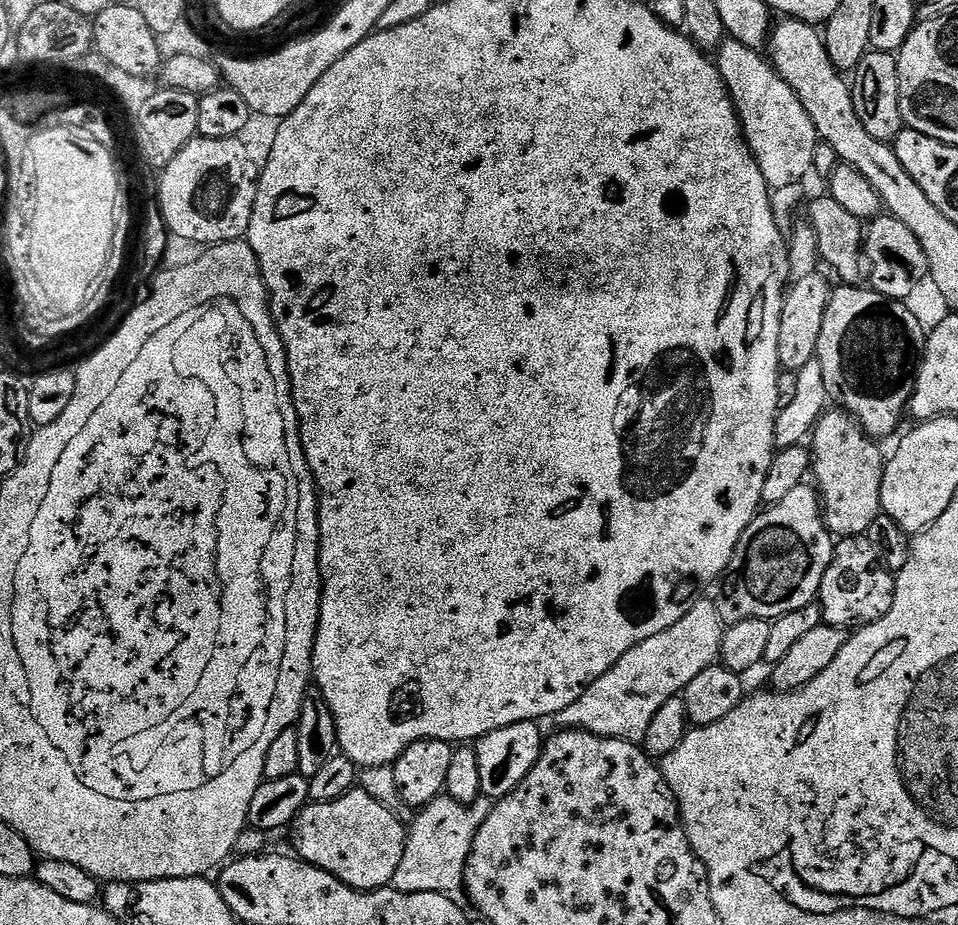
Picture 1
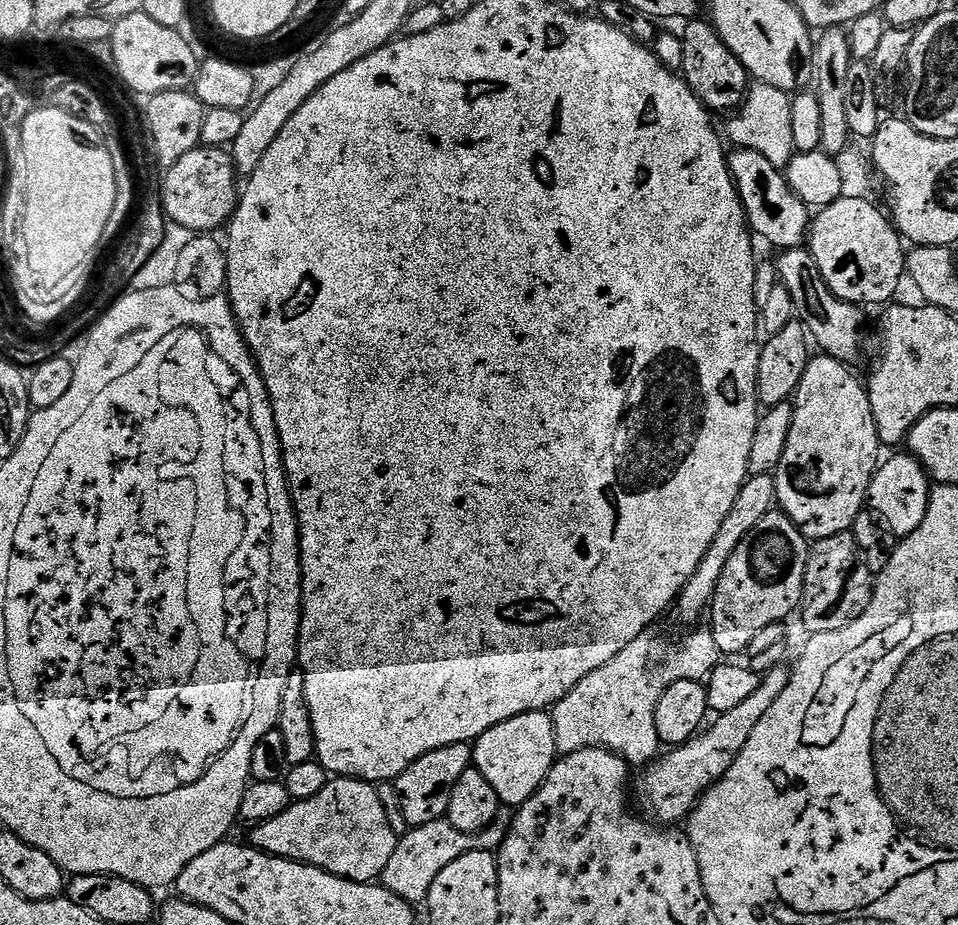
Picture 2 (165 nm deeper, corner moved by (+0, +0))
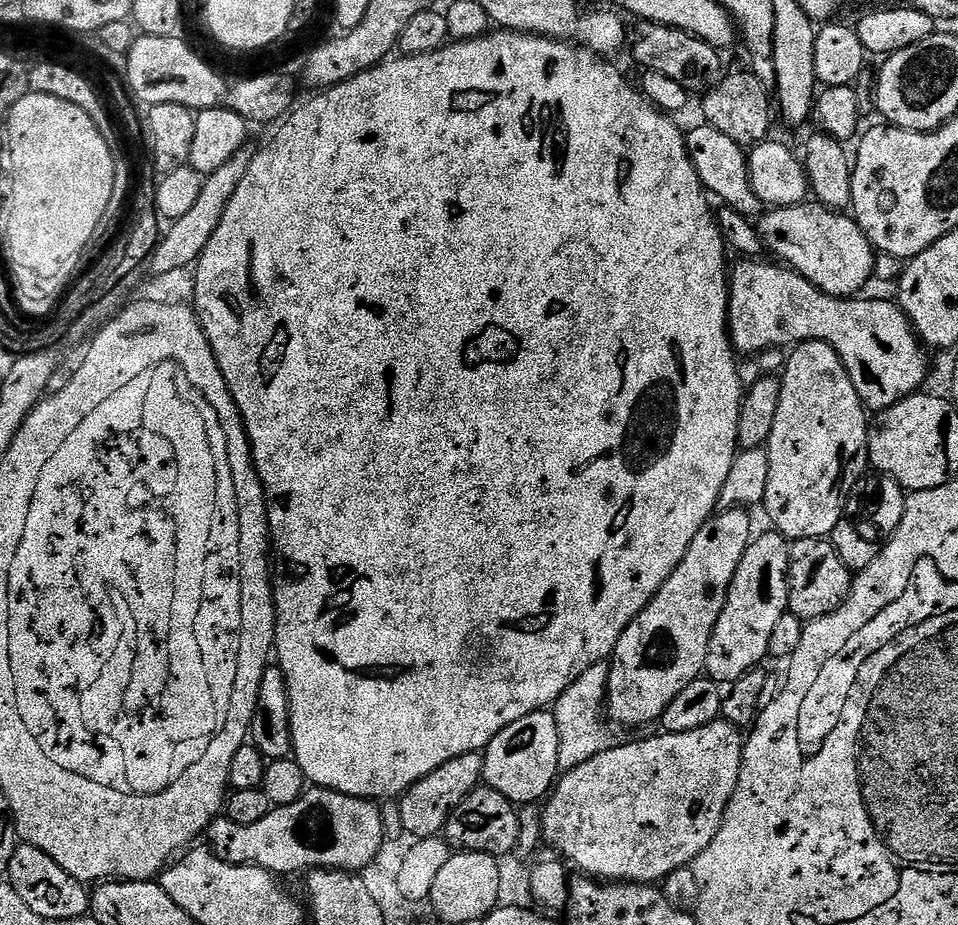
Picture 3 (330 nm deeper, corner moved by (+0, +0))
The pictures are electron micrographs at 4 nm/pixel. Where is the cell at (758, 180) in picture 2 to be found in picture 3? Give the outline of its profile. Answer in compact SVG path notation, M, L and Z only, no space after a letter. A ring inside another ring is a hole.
M700 122L693 132L687 133L686 139L688 152L692 155L692 161L700 174L700 180L703 181L705 189L717 201L719 201L718 199L725 200L722 202L734 211L741 212L742 215L749 218L759 217L762 212L762 203L752 188L748 173L748 152L745 145L707 122Z

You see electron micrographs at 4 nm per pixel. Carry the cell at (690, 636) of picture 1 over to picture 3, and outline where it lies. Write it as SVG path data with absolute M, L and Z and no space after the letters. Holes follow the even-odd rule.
M607 663L590 666L590 670L579 676L556 700L554 715L558 722L561 769L576 768L582 762L613 747L614 739L612 740L612 732L608 729L610 724L606 719L608 670Z

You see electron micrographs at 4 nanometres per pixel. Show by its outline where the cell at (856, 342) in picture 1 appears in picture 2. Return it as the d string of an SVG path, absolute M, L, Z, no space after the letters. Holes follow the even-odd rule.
M807 247L789 248L781 251L776 260L776 272L780 275L779 283L789 291L793 299L795 315L799 317L808 335L821 353L833 356L836 360L853 362L860 356L860 347L864 344L864 312L863 307L847 304L839 300L826 286L822 274L818 270L818 262L814 262Z

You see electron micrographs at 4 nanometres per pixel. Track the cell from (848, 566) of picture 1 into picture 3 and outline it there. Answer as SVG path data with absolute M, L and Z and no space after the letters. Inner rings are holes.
M801 536L791 545L792 561L788 567L788 611L805 622L822 618L842 606L850 594L853 569L842 560L831 539L826 536Z

